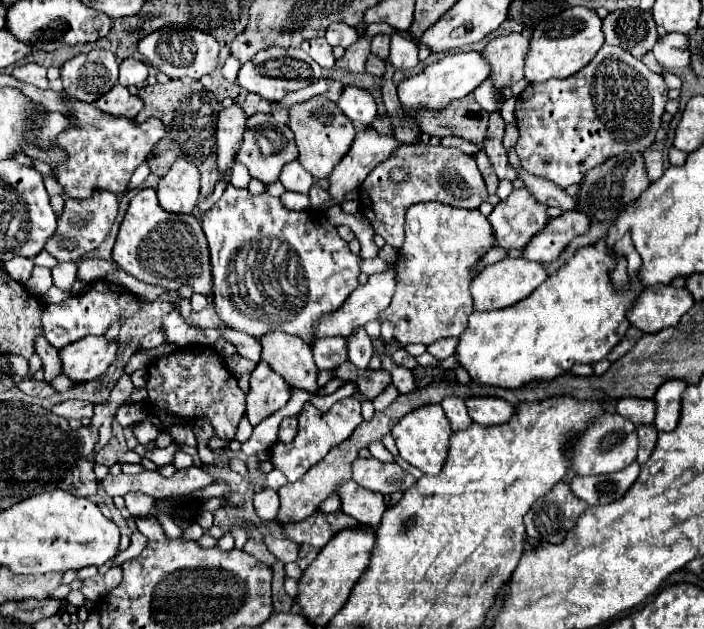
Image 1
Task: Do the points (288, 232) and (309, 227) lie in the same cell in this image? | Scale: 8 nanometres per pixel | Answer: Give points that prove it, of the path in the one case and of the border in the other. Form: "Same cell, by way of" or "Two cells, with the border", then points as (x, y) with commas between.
Same cell, by way of (300, 247), (313, 239)

